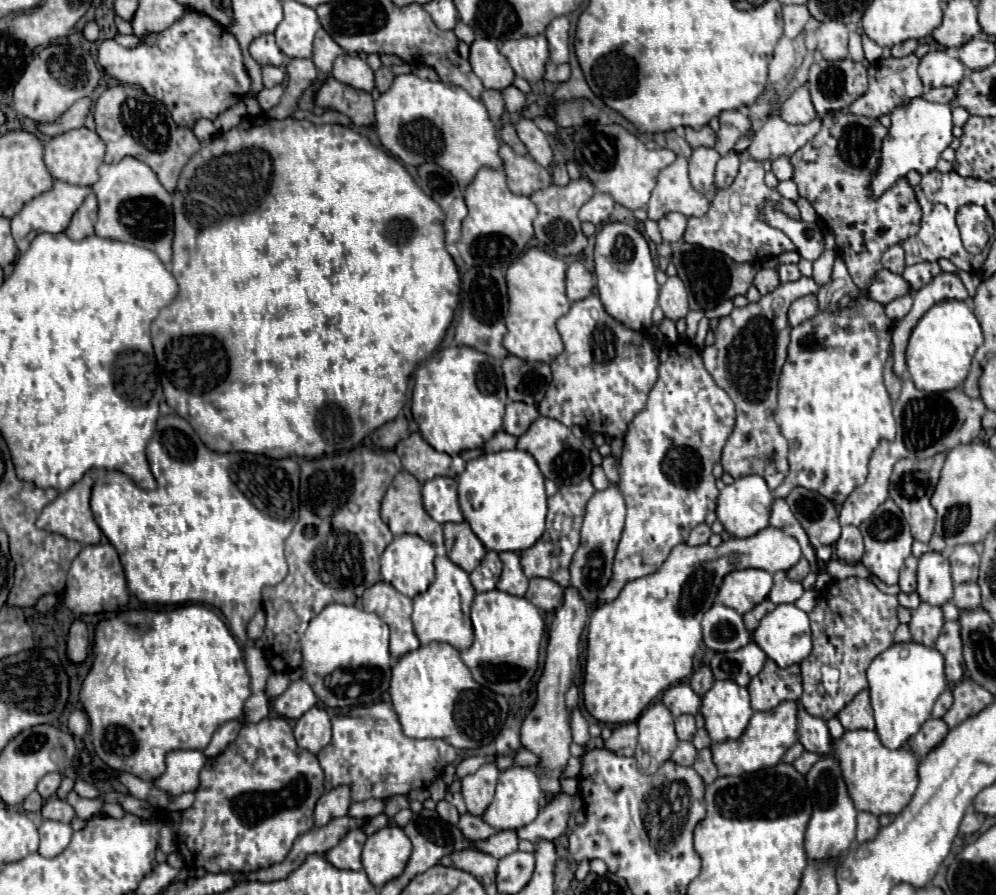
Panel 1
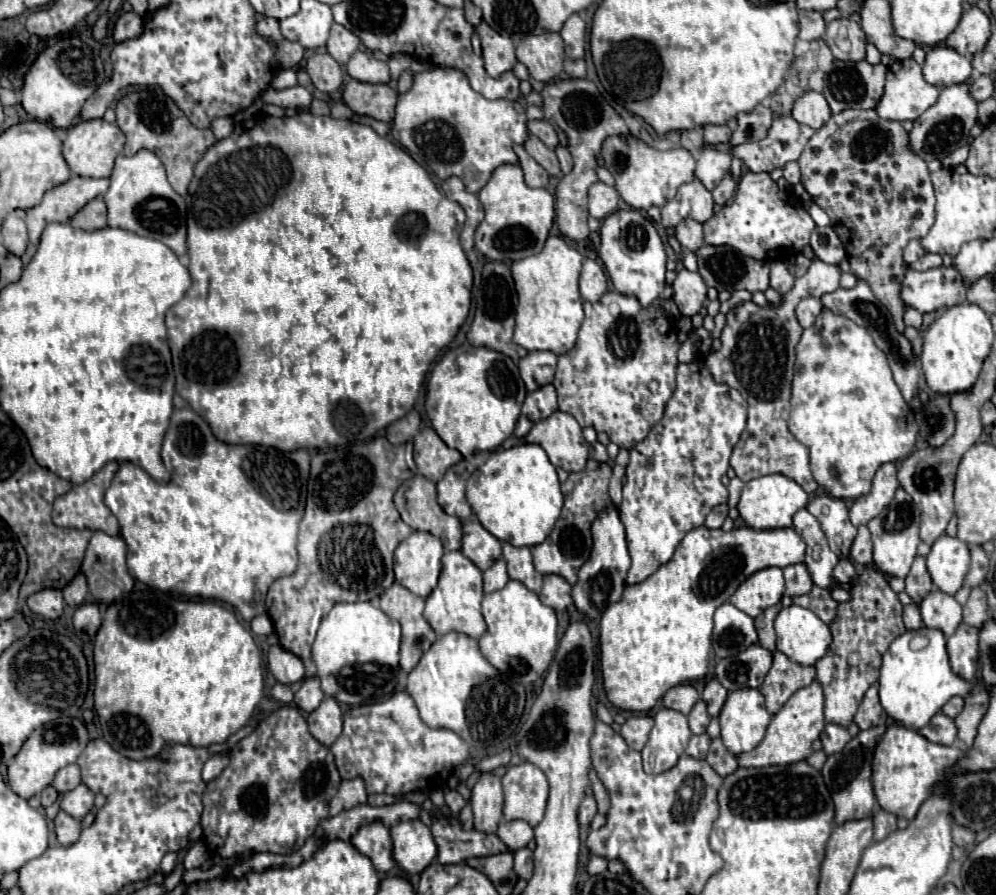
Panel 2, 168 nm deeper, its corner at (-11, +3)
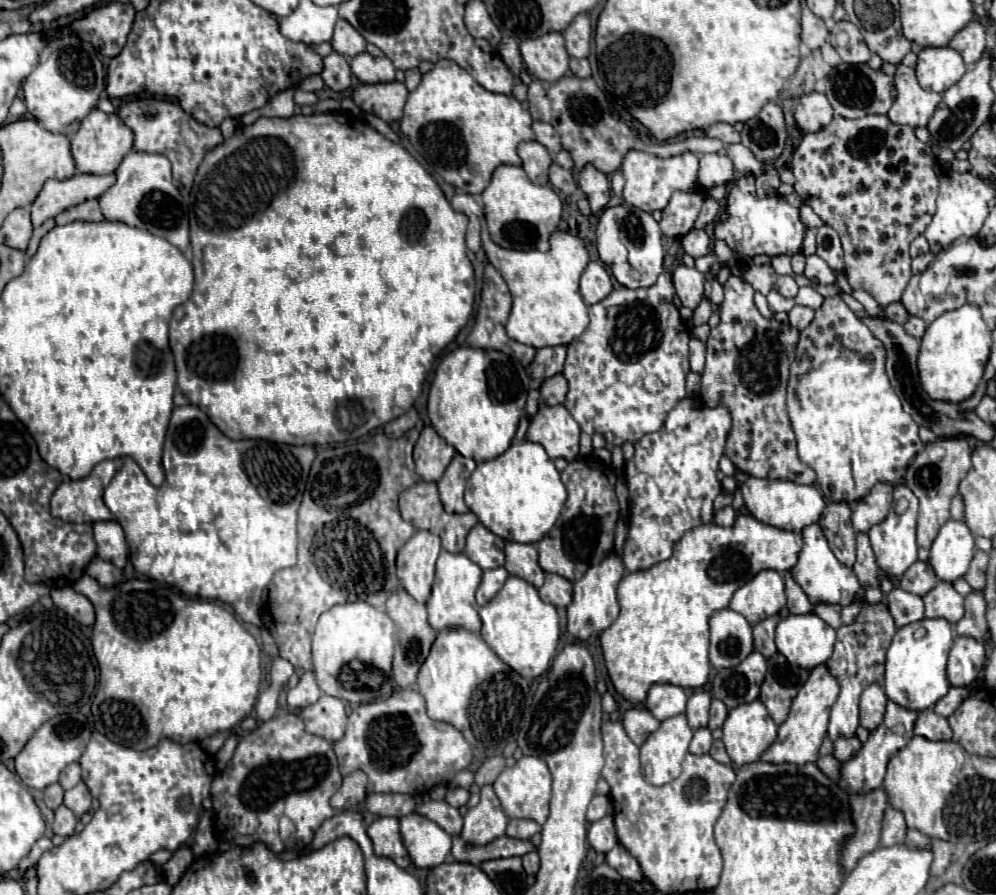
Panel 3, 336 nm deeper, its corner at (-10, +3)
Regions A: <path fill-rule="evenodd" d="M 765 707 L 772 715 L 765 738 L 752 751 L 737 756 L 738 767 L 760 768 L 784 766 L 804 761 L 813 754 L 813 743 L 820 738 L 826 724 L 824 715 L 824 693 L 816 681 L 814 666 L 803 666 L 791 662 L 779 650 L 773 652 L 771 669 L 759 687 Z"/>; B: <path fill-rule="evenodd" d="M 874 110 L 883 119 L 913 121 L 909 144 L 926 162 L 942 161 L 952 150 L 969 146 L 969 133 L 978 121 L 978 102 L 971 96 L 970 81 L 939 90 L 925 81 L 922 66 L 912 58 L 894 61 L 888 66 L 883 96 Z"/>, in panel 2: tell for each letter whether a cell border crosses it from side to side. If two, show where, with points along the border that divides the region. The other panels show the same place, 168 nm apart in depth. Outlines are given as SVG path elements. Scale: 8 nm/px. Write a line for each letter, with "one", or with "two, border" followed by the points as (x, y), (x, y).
A: two, border (815, 680), (799, 688), (772, 715)
B: two, border (940, 90), (937, 100), (913, 121)

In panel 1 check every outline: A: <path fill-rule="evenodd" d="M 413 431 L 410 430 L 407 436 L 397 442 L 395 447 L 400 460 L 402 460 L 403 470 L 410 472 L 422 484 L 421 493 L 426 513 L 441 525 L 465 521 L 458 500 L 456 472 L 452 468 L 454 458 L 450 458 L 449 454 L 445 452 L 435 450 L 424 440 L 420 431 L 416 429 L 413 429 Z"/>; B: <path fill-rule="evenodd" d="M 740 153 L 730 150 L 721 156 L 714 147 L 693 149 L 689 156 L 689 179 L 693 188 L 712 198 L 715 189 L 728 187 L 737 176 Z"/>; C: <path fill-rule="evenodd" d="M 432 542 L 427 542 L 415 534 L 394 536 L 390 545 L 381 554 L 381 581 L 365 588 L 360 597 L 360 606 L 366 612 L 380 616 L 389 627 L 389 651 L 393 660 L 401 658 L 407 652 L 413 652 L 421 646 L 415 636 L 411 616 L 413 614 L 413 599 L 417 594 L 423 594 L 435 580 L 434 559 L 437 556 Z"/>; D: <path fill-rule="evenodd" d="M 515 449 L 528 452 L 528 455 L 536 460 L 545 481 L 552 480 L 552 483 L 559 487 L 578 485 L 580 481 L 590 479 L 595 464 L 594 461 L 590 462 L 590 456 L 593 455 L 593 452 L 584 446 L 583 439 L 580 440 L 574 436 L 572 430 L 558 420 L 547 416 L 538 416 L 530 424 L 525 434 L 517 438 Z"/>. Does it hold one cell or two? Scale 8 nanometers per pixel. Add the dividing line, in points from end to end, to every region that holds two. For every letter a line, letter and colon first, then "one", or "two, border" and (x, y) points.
A: two, border (455, 478), (453, 476), (436, 475), (422, 484)
B: two, border (721, 156), (714, 168), (713, 184), (715, 188)
C: two, border (381, 580), (391, 583), (401, 593), (412, 599)
D: one

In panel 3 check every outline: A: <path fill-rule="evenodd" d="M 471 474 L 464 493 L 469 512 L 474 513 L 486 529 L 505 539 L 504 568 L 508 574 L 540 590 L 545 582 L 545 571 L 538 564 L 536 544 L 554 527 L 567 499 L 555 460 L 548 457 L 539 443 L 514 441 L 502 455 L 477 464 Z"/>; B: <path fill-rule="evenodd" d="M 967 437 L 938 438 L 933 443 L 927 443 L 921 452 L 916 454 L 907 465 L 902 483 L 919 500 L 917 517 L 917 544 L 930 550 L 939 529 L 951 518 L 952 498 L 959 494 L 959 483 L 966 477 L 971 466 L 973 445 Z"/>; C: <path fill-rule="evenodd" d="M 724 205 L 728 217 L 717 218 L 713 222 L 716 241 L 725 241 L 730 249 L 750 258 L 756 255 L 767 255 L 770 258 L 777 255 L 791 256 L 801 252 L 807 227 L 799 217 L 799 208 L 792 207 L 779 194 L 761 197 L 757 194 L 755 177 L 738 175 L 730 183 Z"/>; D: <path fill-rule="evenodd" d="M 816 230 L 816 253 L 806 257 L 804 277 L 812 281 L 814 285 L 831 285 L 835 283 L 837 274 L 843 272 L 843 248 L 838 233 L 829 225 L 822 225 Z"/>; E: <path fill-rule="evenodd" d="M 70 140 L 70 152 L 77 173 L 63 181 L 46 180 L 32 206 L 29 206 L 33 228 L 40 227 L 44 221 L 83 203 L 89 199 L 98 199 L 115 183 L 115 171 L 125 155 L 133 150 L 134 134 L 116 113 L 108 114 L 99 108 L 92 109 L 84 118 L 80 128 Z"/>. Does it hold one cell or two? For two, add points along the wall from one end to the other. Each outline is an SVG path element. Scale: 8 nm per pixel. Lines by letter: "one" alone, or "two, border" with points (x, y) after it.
A: two, border (505, 542), (513, 540), (515, 542), (533, 543), (535, 545)
B: one
C: one
D: two, border (814, 254), (817, 254), (836, 274)
E: two, border (77, 172), (96, 174), (114, 174)

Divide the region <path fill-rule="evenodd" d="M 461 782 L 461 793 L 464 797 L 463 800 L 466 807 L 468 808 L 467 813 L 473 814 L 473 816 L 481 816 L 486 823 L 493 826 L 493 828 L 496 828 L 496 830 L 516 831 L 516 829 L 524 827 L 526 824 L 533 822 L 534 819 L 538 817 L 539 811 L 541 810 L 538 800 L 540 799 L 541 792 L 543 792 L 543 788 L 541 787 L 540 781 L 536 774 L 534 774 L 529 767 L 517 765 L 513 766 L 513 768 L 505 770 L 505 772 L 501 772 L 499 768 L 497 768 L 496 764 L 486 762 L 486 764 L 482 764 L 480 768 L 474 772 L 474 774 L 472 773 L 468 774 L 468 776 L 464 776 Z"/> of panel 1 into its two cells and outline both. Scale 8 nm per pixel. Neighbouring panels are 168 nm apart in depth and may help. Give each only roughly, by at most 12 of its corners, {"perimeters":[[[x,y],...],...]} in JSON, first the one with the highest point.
{"perimeters":[[[486,762],[461,780],[469,814],[481,816],[501,771]],[[529,767],[500,773],[481,818],[516,831],[541,810],[543,788]]]}

